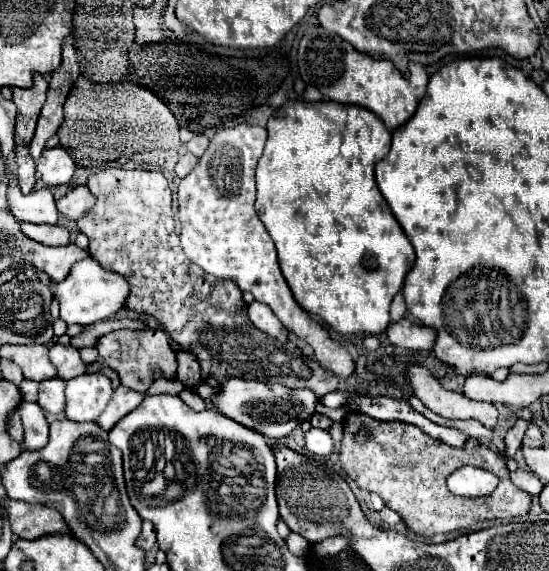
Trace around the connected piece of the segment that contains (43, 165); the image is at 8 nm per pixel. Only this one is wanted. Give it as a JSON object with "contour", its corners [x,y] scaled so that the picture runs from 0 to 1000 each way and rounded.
{"contour":[[[106,256],[95,263],[80,263],[77,277],[66,287],[66,298],[73,301],[73,312],[87,326],[124,322],[135,305],[135,280],[128,277],[128,270],[117,259]]]}

